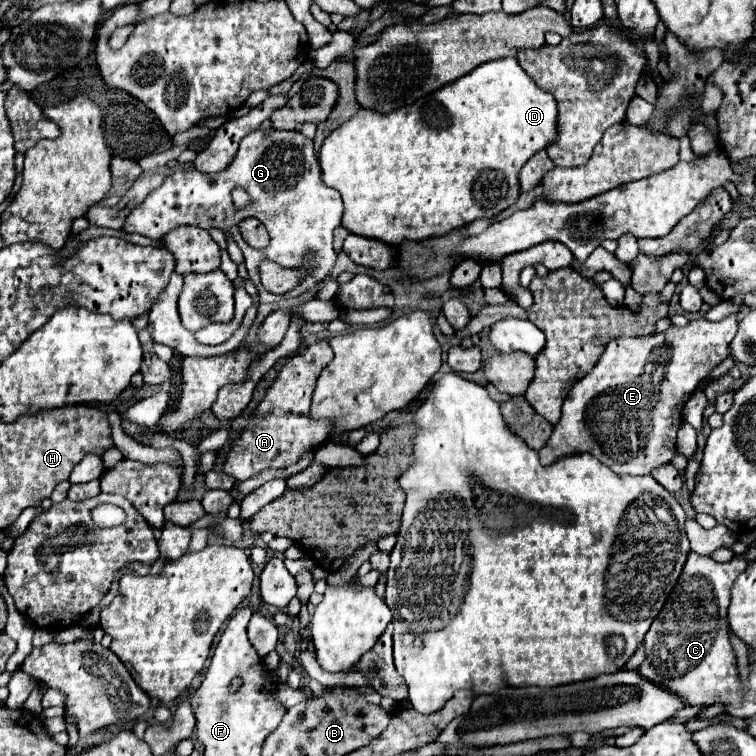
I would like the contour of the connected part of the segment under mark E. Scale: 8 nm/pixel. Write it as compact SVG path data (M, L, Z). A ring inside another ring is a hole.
M729 316L721 322L693 320L685 328L671 326L669 334L653 334L647 338L619 338L613 340L597 366L581 378L569 392L563 404L563 416L553 428L549 442L541 448L539 458L543 466L551 466L563 456L589 452L617 474L647 476L657 466L667 466L677 456L677 430L683 424L681 410L695 392L697 384L729 356L729 344L737 332L737 316Z

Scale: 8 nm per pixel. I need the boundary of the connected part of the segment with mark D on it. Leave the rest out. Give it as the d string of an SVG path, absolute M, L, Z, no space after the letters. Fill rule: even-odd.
M499 58L499 60L481 64L479 68L465 74L463 78L417 100L413 106L399 108L391 114L379 114L373 110L359 108L359 112L351 120L343 122L339 128L335 128L325 138L321 152L319 152L319 162L321 162L321 170L323 170L323 182L327 186L335 188L343 198L345 212L343 212L341 224L351 234L381 240L391 246L399 246L405 240L427 240L429 236L445 236L447 232L453 232L455 228L463 228L465 224L471 224L473 220L493 218L499 212L503 212L505 208L509 208L511 204L515 204L519 198L519 192L521 192L519 170L535 152L545 150L555 140L557 140L557 102L555 102L555 98L549 92L541 90L537 84L533 84L533 80L523 72L523 68L519 66L519 62L515 58Z

